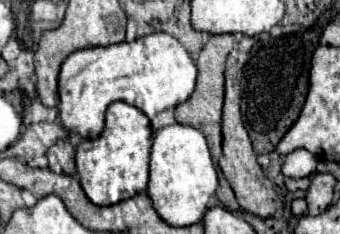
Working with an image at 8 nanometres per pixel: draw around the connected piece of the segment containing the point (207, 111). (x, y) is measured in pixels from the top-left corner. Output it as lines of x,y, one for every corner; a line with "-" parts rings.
213,35
209,43
203,47
199,59
197,59
197,87
191,99
187,103
181,103
175,107
175,119
183,125
191,125
199,131
203,131
211,153
221,155
221,141
223,141
223,131
221,131
221,121
223,121
223,99
225,99
225,59
227,55
237,47
237,41
233,35

